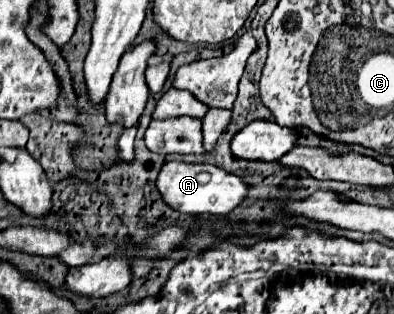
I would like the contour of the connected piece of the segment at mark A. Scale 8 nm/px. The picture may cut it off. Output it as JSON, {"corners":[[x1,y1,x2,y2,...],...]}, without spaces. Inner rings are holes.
{"corners":[[167,161,157,175,155,187,171,209,187,215,227,215,247,197,247,185,241,177,211,163]]}

